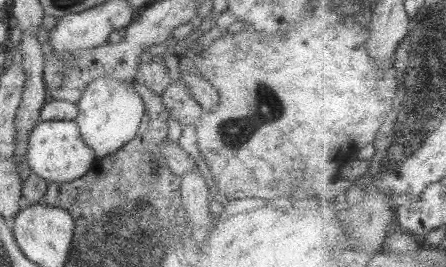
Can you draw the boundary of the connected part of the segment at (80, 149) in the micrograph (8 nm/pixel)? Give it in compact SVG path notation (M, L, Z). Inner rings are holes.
M40 120L31 129L27 141L26 158L33 174L45 180L57 182L71 182L88 173L96 163L92 148L81 138L81 133L76 120Z

